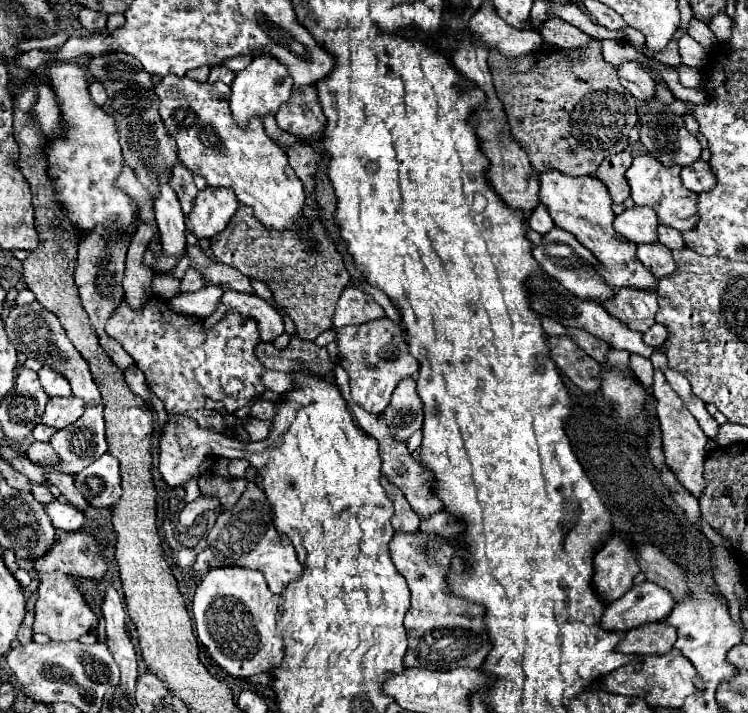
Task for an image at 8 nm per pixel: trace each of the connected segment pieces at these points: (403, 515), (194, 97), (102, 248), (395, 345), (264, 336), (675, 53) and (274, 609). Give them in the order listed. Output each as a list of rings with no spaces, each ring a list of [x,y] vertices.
[[[382,477],[382,487],[388,495],[388,499],[394,503],[394,517],[392,517],[392,527],[398,533],[416,533],[420,529],[420,519],[418,515],[412,511],[412,507],[408,505],[408,501],[404,499],[402,491],[398,487],[394,487],[392,483],[388,483],[388,479]]]
[[[166,75],[158,85],[160,115],[180,149],[180,163],[202,175],[208,187],[232,189],[238,201],[254,209],[256,219],[276,231],[296,231],[310,241],[310,223],[304,215],[306,193],[288,163],[286,153],[264,133],[262,123],[242,129],[230,113],[230,85],[198,83],[188,77]]]
[[[134,213],[134,221],[128,225],[128,229],[118,231],[118,229],[106,229],[102,225],[94,227],[86,239],[82,239],[80,249],[78,249],[78,261],[76,261],[76,273],[74,273],[74,281],[78,285],[80,291],[80,299],[82,299],[82,307],[86,309],[98,337],[100,337],[100,345],[106,349],[106,353],[110,355],[110,359],[124,371],[128,365],[132,365],[132,357],[124,351],[124,347],[120,347],[120,343],[110,337],[106,333],[106,323],[110,319],[110,315],[114,315],[114,311],[118,309],[116,305],[122,303],[124,297],[124,289],[122,289],[122,279],[124,279],[124,269],[126,269],[126,253],[128,247],[132,243],[132,237],[138,229],[138,225],[142,223],[140,213]]]
[[[384,317],[376,323],[342,327],[340,331],[336,331],[336,339],[340,349],[340,363],[350,375],[354,403],[368,413],[382,415],[396,385],[418,371],[418,361],[406,349],[402,327]]]
[[[228,289],[218,305],[218,309],[204,319],[204,327],[212,329],[218,321],[222,321],[222,317],[230,311],[236,309],[240,315],[250,317],[258,323],[258,333],[262,341],[274,341],[276,337],[280,337],[284,333],[284,323],[280,313],[270,307],[264,299],[256,297],[256,295],[248,295],[248,293],[238,293],[234,289]]]
[[[671,40],[668,47],[660,53],[650,51],[645,45],[642,46],[643,52],[652,57],[652,59],[661,62],[664,65],[677,66],[681,64],[681,57],[679,55],[678,44],[676,41]]]
[[[220,567],[206,573],[196,587],[192,613],[196,637],[208,649],[212,661],[234,677],[252,677],[274,671],[284,659],[284,641],[278,635],[280,595],[274,595],[260,571],[244,567]]]

